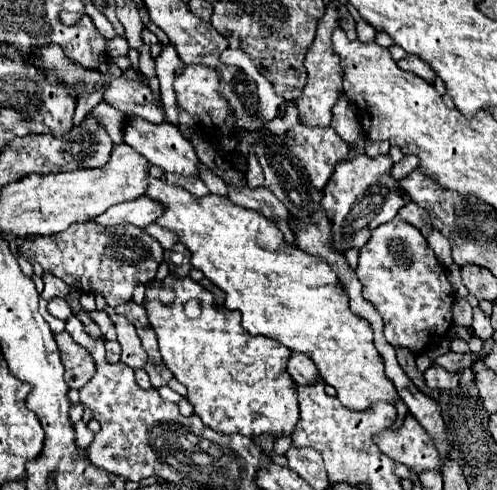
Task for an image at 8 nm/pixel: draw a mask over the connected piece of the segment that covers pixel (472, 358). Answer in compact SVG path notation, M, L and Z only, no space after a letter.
M445 353L445 355L441 355L439 359L437 359L437 363L441 365L441 367L445 367L447 371L461 371L461 369L467 369L467 367L471 367L475 361L479 359L479 355L475 355L475 353Z

